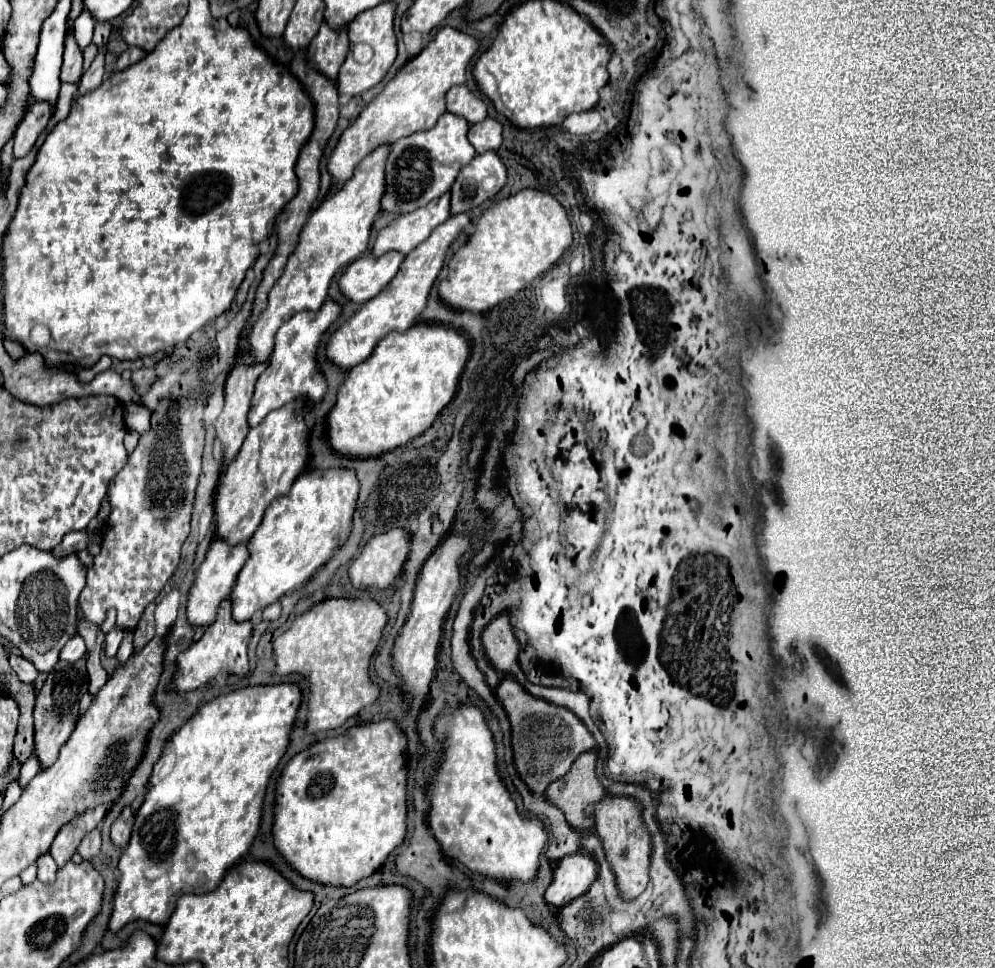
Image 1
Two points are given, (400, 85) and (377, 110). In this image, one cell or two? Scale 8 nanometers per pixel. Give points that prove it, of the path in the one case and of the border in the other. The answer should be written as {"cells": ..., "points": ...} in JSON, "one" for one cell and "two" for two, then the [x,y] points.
{"cells":"one","points":[[379,103]]}

